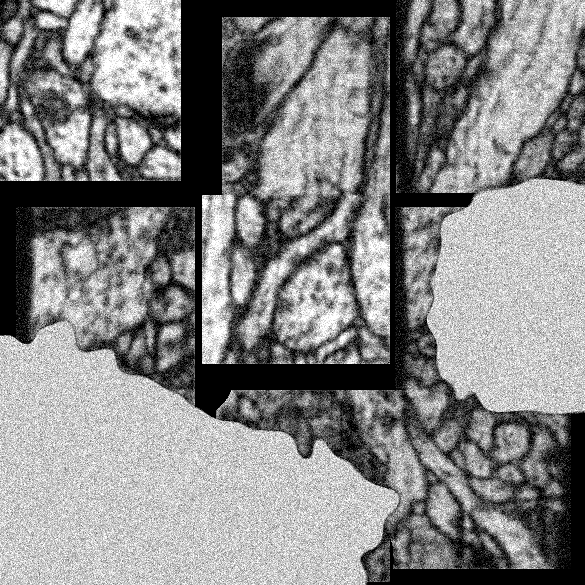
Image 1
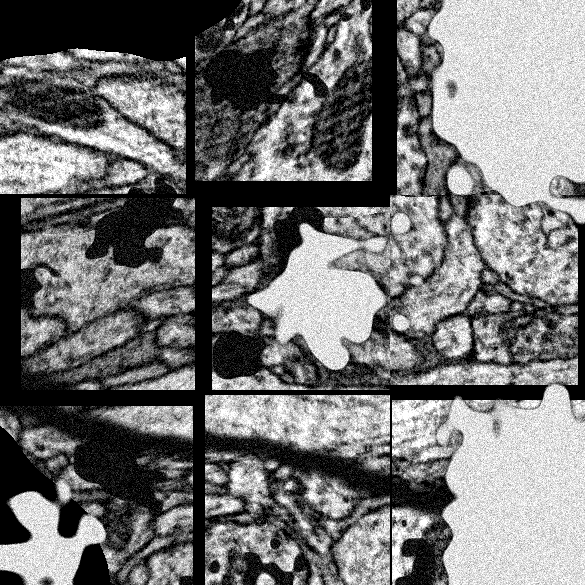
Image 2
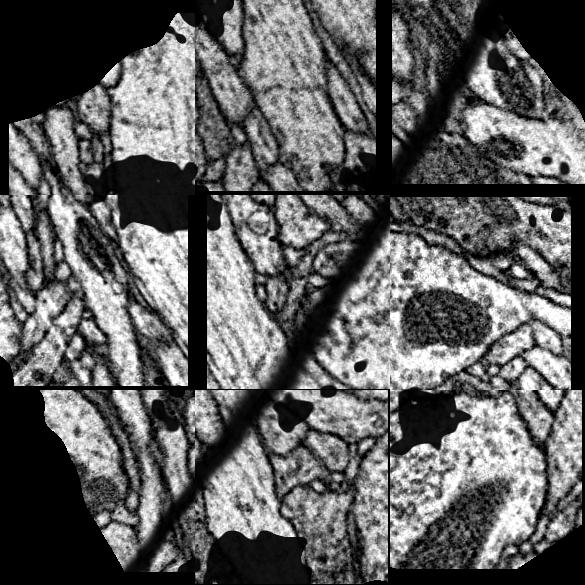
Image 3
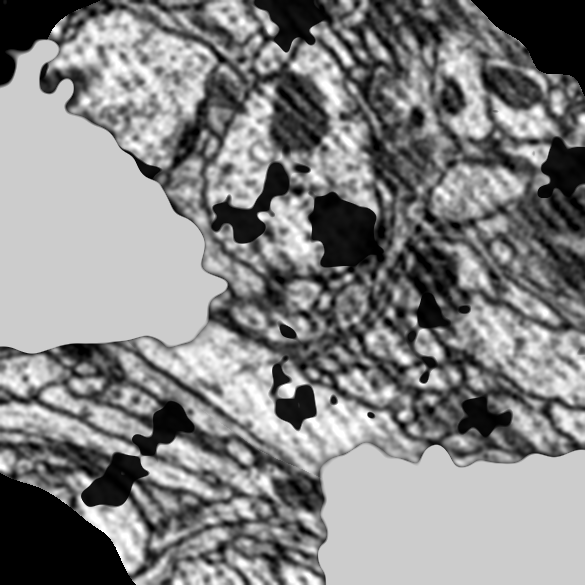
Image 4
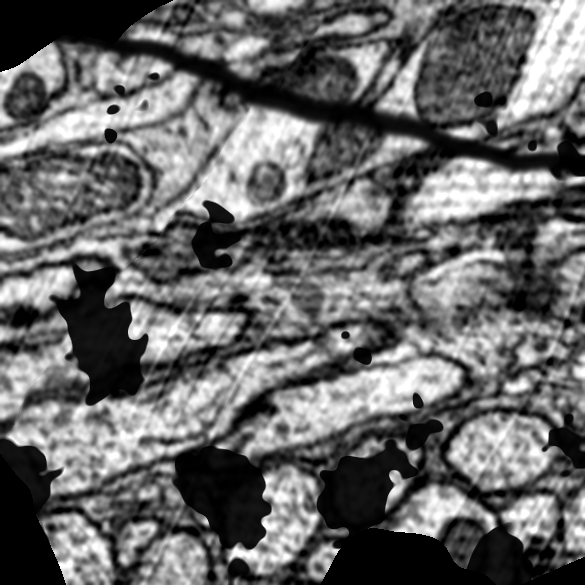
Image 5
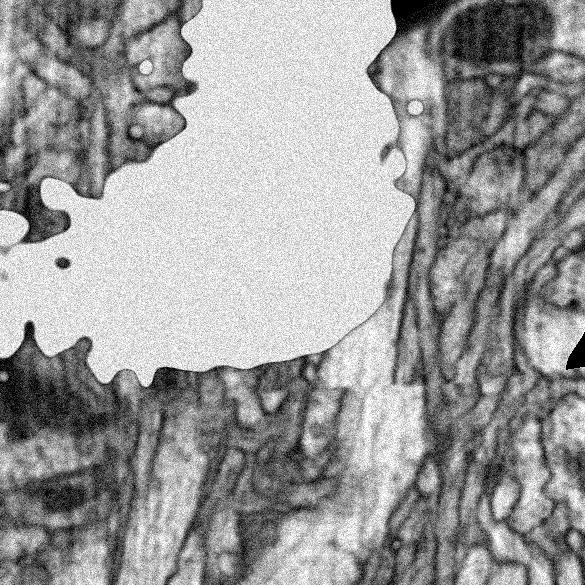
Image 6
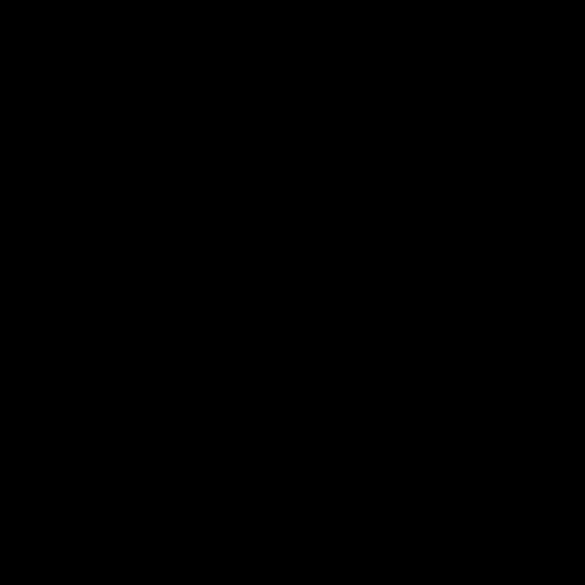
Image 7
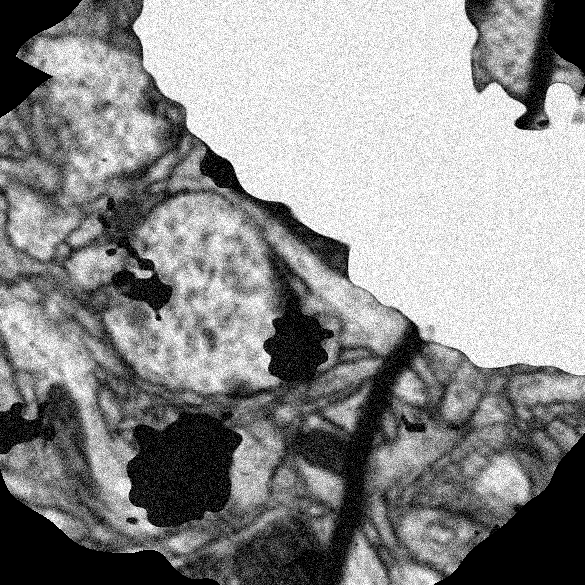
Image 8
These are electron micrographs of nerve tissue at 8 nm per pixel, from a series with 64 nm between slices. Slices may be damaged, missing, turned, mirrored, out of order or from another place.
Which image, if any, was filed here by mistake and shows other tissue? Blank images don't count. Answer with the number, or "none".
5

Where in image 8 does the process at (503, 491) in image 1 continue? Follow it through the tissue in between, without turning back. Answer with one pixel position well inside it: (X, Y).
(91, 267)

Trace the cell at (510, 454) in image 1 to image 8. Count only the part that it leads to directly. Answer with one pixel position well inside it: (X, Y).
(37, 226)

